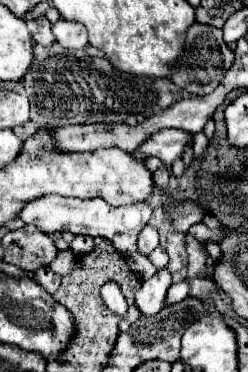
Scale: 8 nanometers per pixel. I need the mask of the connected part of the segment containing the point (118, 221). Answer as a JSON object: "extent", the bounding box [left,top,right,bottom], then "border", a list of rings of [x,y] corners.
{"extent":[18,195,158,279],"border":[[[42,195],[38,199],[28,201],[22,211],[18,213],[18,217],[26,223],[26,225],[34,225],[44,233],[54,233],[54,231],[68,231],[72,235],[100,235],[108,241],[112,241],[112,245],[116,247],[116,251],[124,257],[124,261],[128,263],[128,267],[142,279],[150,279],[158,269],[150,263],[150,259],[146,255],[142,255],[136,247],[136,239],[138,233],[142,231],[142,227],[148,223],[152,215],[152,209],[148,207],[148,203],[136,203],[136,205],[124,205],[124,207],[112,207],[102,199],[90,199],[90,201],[82,201],[82,199],[70,199],[70,197],[62,197],[62,195]]]}

